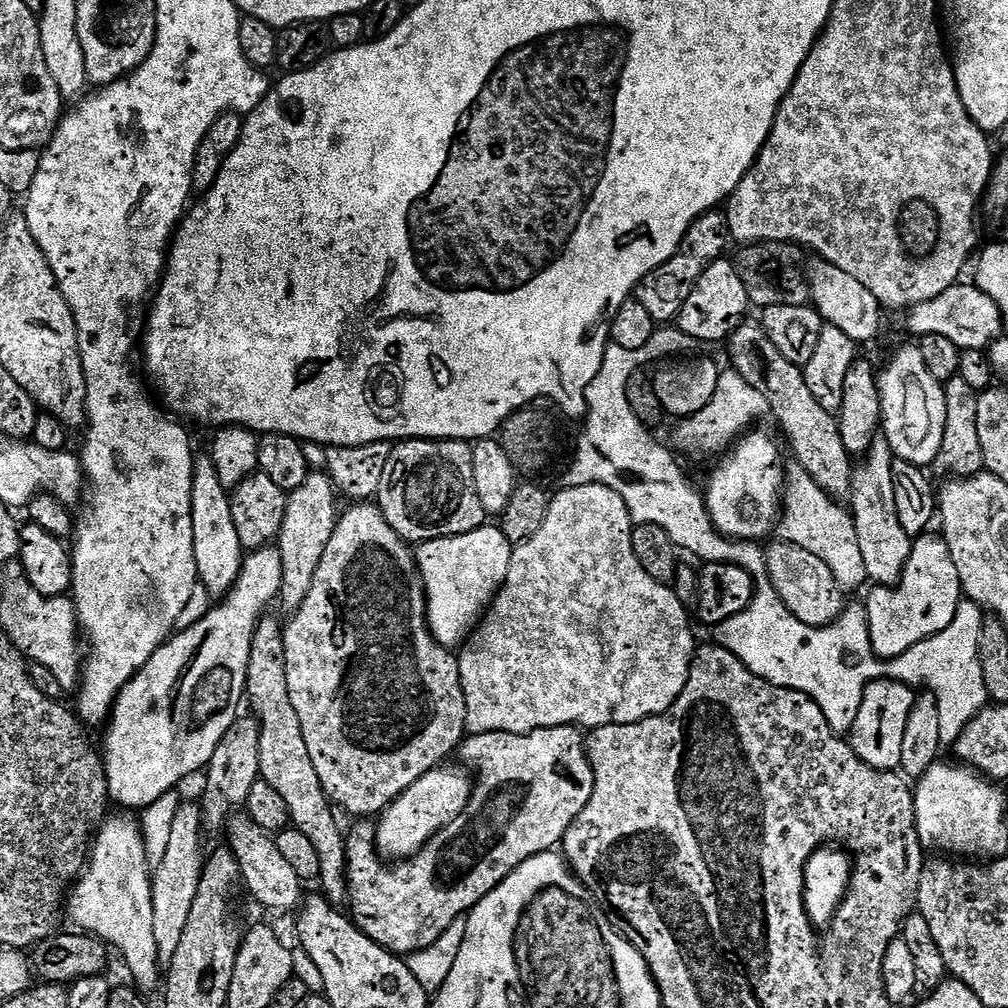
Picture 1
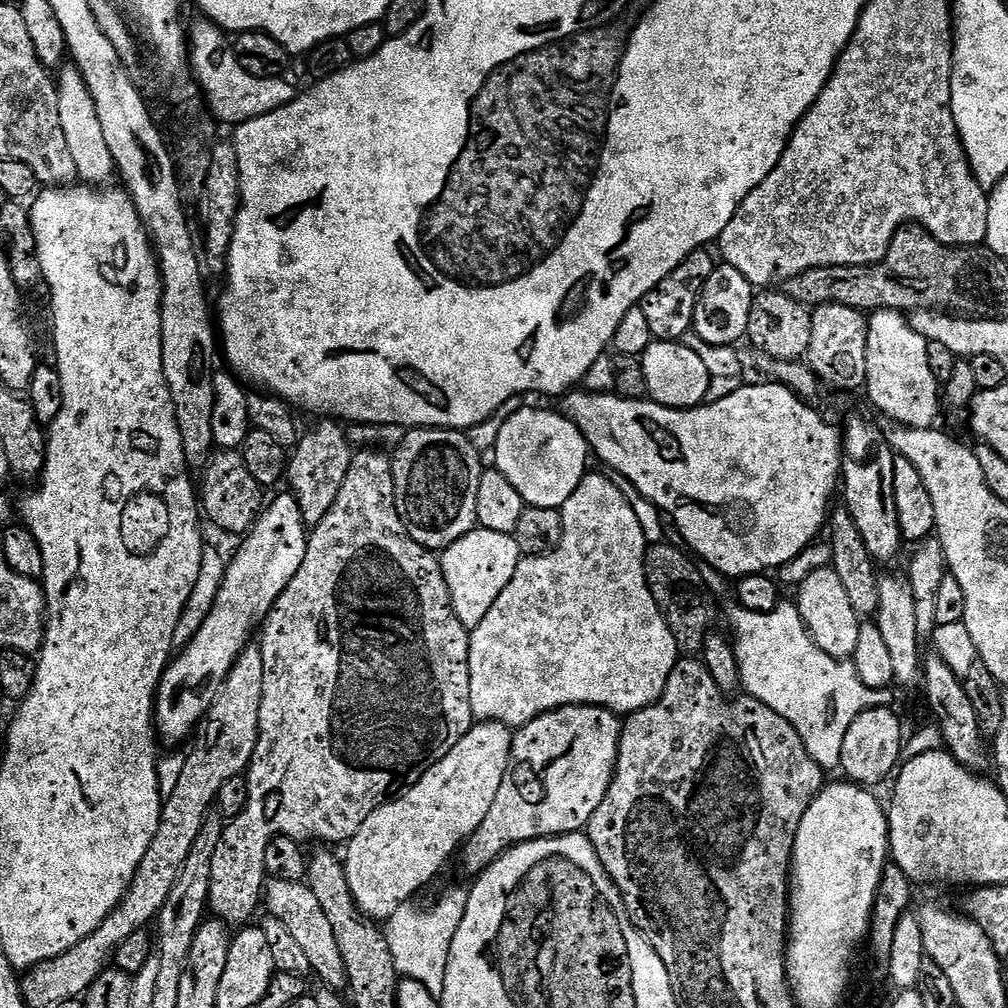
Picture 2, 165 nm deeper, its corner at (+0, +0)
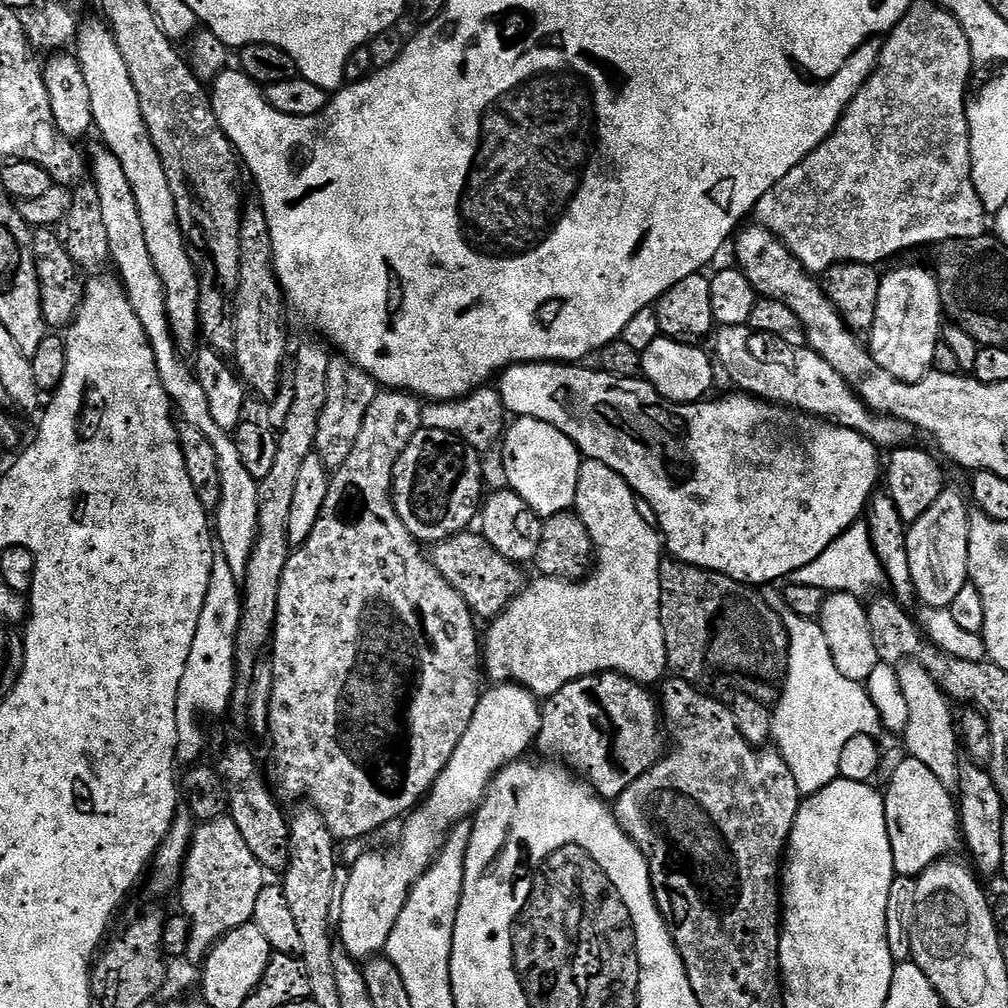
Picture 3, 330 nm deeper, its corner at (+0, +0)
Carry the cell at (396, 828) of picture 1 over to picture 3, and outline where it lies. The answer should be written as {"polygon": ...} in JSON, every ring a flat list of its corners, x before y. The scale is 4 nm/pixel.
{"polygon":[[496,684,489,691,488,689,483,691,478,706,475,707,474,717,470,720,461,741,458,742,454,754,451,755,450,762,443,768,442,774,435,780,434,786,421,804,405,819,400,846,376,854,361,853,359,859,351,863,348,885,344,891,342,916,338,923,339,943,341,940,343,951,351,958,364,962,373,959,387,947,390,931,405,908,409,892,439,855,448,832,457,824,469,819,483,804,493,777,505,765,515,763,527,755,528,748,531,749,535,745,537,735,541,732,541,707,539,699,519,684]]}

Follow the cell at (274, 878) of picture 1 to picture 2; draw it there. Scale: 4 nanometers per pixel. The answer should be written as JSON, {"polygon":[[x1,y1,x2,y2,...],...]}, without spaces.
{"polygon":[[273,879,266,888,266,908,267,904,272,911,271,915,281,920,286,930,290,930,292,937,302,945,302,950,306,950,312,972,320,975,320,982,330,989,347,989,350,983,342,950,338,948,338,938,334,936,334,926,330,924,330,918,326,916,326,910,322,910,322,902,314,898,314,890,299,880]]}

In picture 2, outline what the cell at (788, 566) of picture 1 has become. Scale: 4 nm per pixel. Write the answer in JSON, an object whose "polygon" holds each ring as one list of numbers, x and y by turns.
{"polygon":[[830,566,816,569,797,587,796,592,799,614,819,648,836,659,851,659,857,650,862,620,854,610,846,593,846,586,843,585,842,578,839,578,836,570]]}

